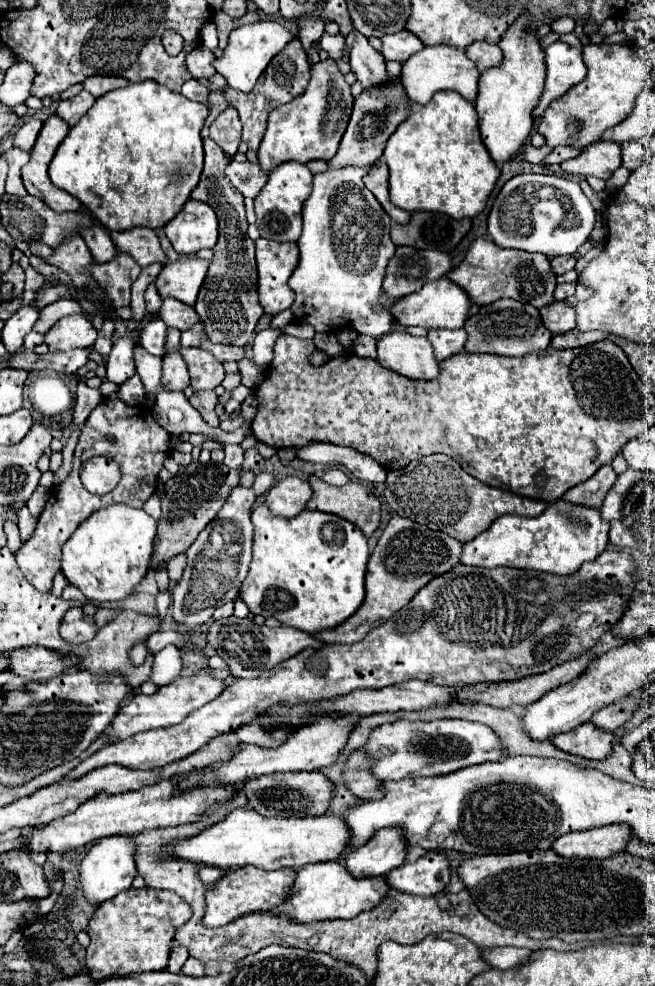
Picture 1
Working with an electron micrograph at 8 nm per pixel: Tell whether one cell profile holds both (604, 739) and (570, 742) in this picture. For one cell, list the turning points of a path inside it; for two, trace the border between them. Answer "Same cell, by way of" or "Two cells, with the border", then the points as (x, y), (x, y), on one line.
Same cell, by way of (582, 736)

